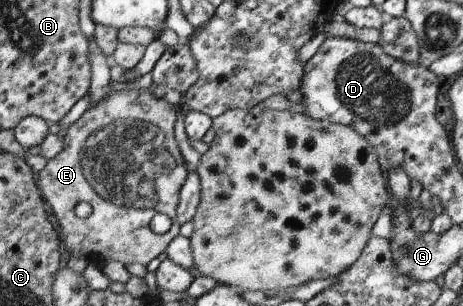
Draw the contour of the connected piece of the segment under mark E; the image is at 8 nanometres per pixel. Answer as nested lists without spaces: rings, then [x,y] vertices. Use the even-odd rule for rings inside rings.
[[[153,83],[147,89],[133,88],[130,90],[117,90],[113,91],[106,98],[98,101],[95,105],[90,106],[73,124],[68,127],[67,134],[64,138],[64,148],[59,155],[47,162],[46,167],[40,171],[39,181],[37,182],[38,188],[43,193],[45,201],[49,201],[59,230],[57,231],[61,237],[67,238],[68,246],[72,249],[71,255],[86,255],[90,262],[94,262],[100,269],[107,263],[107,261],[121,261],[127,263],[141,263],[147,264],[155,257],[159,257],[163,251],[166,251],[167,246],[179,235],[180,223],[176,222],[177,219],[177,203],[181,201],[182,187],[186,183],[187,167],[185,167],[185,160],[179,147],[177,147],[177,140],[174,134],[174,125],[177,119],[177,111],[171,103],[167,102],[165,98],[155,97],[153,90],[157,85]],[[157,213],[165,213],[169,219],[174,223],[171,228],[164,234],[157,234],[149,228],[149,221]]]

